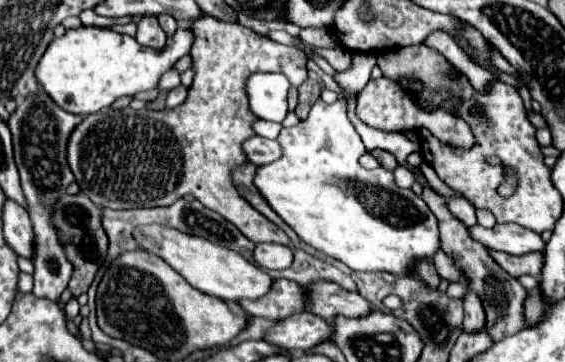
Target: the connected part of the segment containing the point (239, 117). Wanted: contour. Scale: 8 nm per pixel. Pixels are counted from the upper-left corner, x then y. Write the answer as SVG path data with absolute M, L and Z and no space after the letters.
M201 17L193 23L195 43L191 47L195 81L189 87L189 95L183 105L175 109L141 109L135 111L131 107L125 109L107 109L97 115L87 115L73 129L67 143L67 163L75 175L81 193L85 193L95 205L107 209L135 209L135 207L159 207L169 205L181 199L183 195L193 195L205 207L217 211L227 221L231 221L247 239L253 243L281 243L289 245L289 237L277 225L269 223L259 211L249 207L237 191L233 191L233 183L229 183L229 171L245 161L245 153L241 143L253 137L251 123L257 121L251 115L245 99L245 79L251 73L283 73L291 85L299 87L307 79L307 55L295 47L279 45L265 35L257 35L249 27L239 23L225 23L213 17Z

